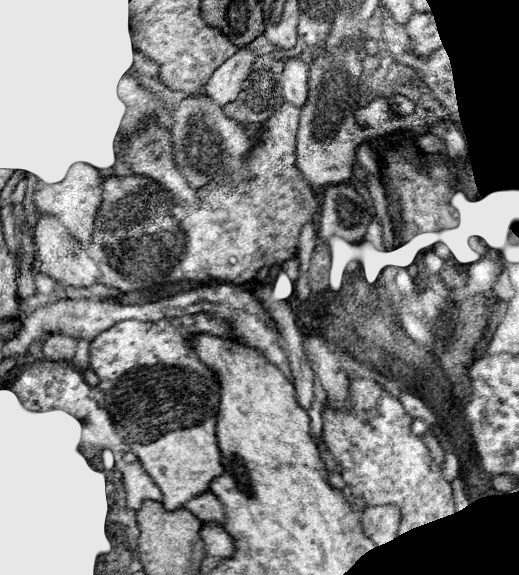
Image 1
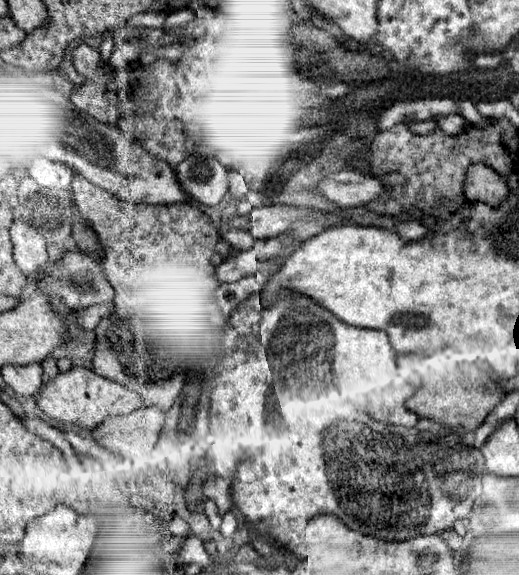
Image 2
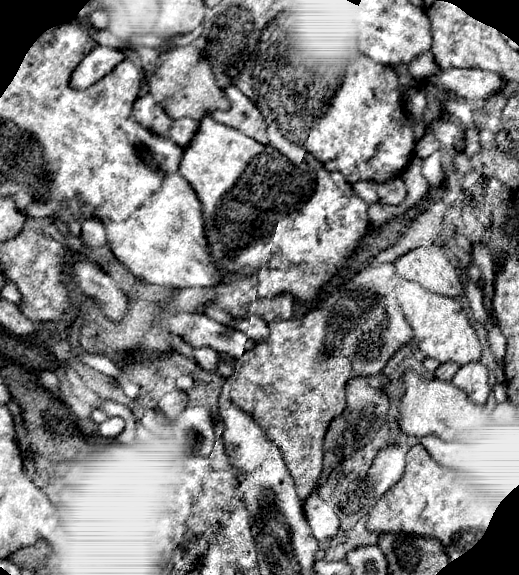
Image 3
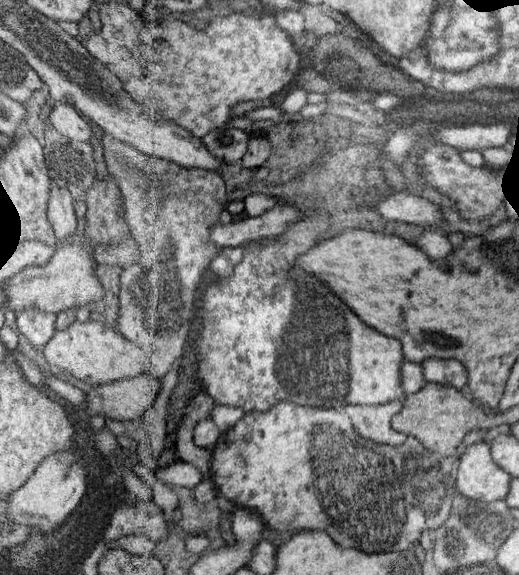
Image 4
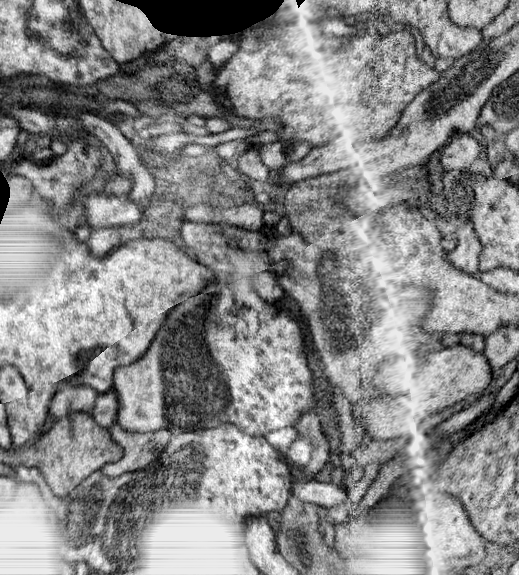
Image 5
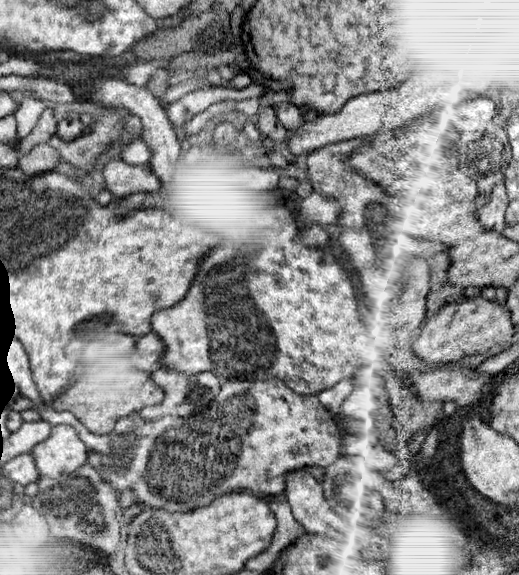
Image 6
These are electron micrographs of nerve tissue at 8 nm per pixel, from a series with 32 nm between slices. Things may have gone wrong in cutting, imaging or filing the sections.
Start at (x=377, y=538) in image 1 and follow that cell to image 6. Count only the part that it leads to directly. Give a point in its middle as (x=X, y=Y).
(x=41, y=159)

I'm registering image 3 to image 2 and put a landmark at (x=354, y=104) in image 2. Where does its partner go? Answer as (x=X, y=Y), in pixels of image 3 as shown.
(x=51, y=361)

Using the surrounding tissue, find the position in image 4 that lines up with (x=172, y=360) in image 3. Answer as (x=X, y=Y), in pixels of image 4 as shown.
(x=278, y=183)

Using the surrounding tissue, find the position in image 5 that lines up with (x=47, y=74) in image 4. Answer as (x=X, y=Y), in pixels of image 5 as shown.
(x=470, y=108)

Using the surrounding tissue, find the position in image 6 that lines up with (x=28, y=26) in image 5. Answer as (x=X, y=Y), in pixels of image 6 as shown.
(x=52, y=1)

